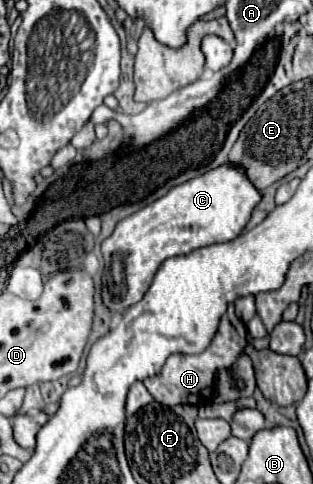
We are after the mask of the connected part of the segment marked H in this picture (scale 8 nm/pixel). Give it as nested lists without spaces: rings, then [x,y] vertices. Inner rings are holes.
[[[229,305],[227,313],[219,321],[219,327],[217,327],[213,341],[209,343],[209,347],[205,351],[195,353],[195,355],[183,355],[183,353],[169,355],[163,369],[157,375],[145,379],[145,387],[149,389],[149,393],[153,395],[155,401],[165,403],[169,407],[173,407],[177,403],[193,403],[193,405],[209,403],[213,397],[213,375],[215,375],[215,371],[221,367],[231,367],[247,343],[249,343],[247,327],[241,319],[237,319],[233,305]]]

